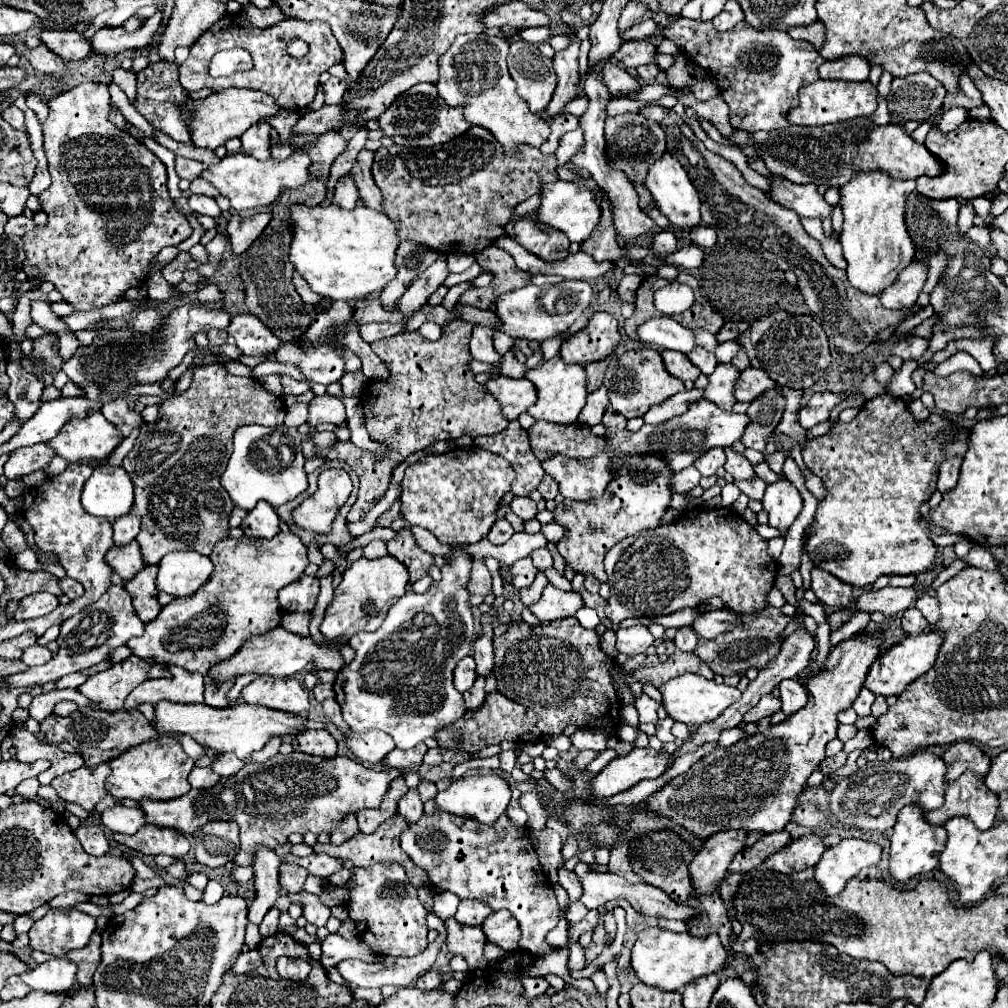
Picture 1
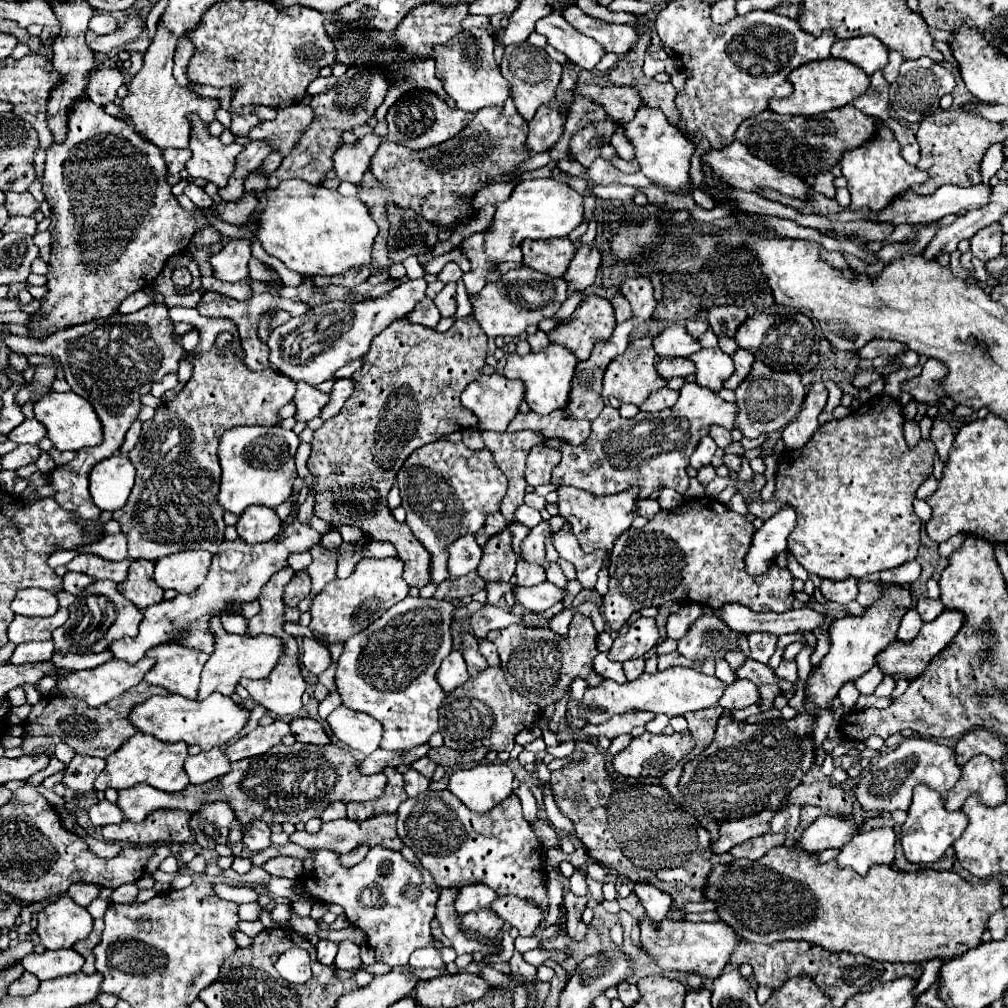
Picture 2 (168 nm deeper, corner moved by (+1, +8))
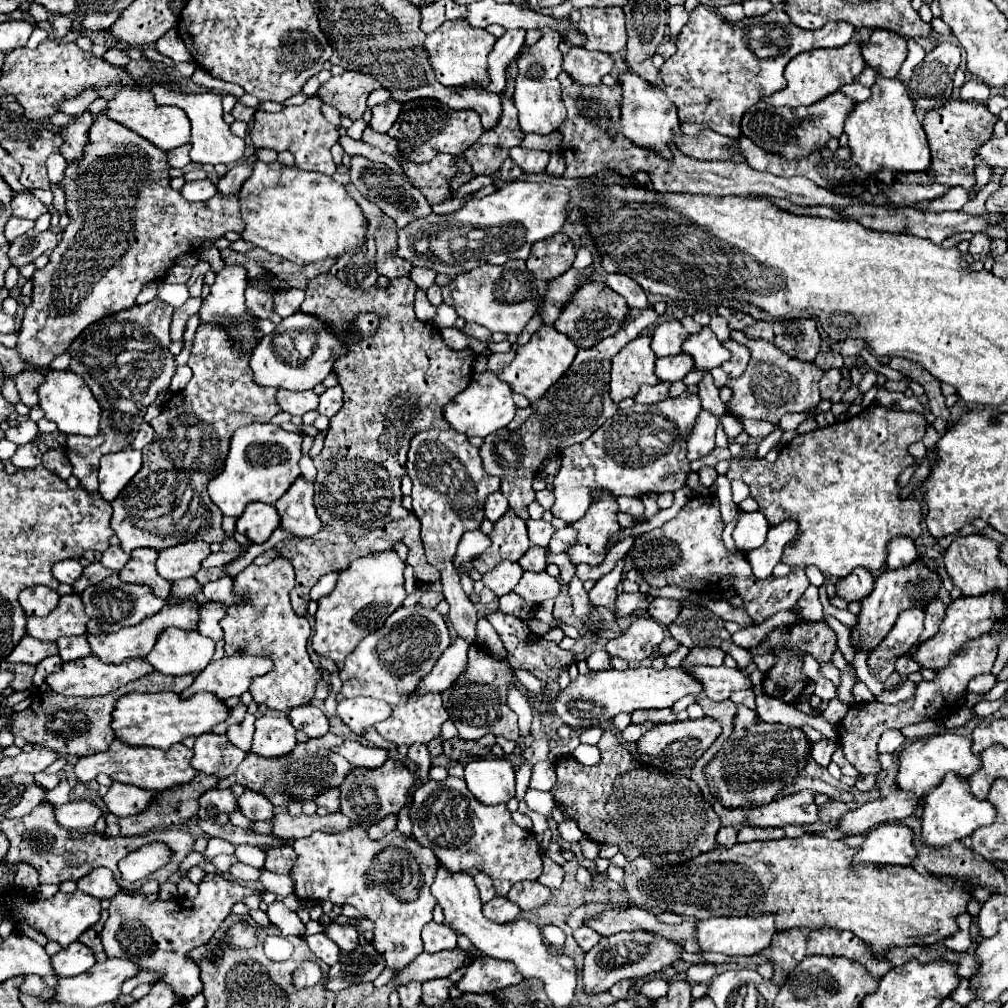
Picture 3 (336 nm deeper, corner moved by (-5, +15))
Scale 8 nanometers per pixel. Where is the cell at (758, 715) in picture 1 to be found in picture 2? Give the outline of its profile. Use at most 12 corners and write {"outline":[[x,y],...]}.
{"outline":[[735,680],[717,704],[741,710],[755,704],[759,690],[751,680]]}

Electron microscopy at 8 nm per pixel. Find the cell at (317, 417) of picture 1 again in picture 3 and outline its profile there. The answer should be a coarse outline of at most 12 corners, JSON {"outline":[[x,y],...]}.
{"outline":[[279,389],[281,411],[305,415],[317,409],[319,397],[307,391]]}

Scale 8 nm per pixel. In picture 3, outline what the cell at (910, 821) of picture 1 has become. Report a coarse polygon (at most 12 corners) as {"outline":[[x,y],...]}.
{"outline":[[955,773],[923,797],[921,843],[947,847],[995,819]]}

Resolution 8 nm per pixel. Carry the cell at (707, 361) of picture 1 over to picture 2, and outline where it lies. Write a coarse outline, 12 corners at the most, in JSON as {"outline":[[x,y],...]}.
{"outline":[[683,322],[669,324],[653,348],[659,358],[691,356],[699,340]]}

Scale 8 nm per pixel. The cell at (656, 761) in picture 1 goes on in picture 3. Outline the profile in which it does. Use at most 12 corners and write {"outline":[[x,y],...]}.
{"outline":[[711,717],[657,723],[637,753],[691,767],[717,739]]}

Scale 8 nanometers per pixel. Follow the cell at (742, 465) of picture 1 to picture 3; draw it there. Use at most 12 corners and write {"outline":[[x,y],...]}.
{"outline":[[705,371],[699,383],[703,409],[713,413],[717,421],[727,413],[713,385],[713,377]]}

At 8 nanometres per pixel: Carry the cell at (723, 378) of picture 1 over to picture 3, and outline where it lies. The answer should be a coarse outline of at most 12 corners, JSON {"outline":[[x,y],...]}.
{"outline":[[709,327],[691,335],[683,351],[695,367],[711,371],[731,353]]}

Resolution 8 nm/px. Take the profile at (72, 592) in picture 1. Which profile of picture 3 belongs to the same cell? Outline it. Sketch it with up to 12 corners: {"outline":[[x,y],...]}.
{"outline":[[75,559],[53,565],[59,583],[73,585],[83,567]]}

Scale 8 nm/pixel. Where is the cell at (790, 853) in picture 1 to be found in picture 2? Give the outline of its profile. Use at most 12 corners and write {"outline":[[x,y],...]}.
{"outline":[[819,816],[797,842],[807,852],[845,846],[859,826]]}

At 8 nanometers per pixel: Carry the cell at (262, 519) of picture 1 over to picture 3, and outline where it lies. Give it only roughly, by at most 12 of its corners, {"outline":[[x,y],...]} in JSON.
{"outline":[[253,503],[237,519],[237,531],[265,543],[279,527],[275,505]]}

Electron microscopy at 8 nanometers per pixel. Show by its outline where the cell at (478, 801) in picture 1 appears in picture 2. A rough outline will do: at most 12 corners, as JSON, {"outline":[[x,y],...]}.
{"outline":[[507,764],[451,774],[449,790],[473,812],[511,796]]}

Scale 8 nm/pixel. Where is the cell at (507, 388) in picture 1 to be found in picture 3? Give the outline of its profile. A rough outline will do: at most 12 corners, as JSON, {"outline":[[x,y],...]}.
{"outline":[[491,371],[445,405],[467,437],[487,437],[515,417],[513,391]]}

